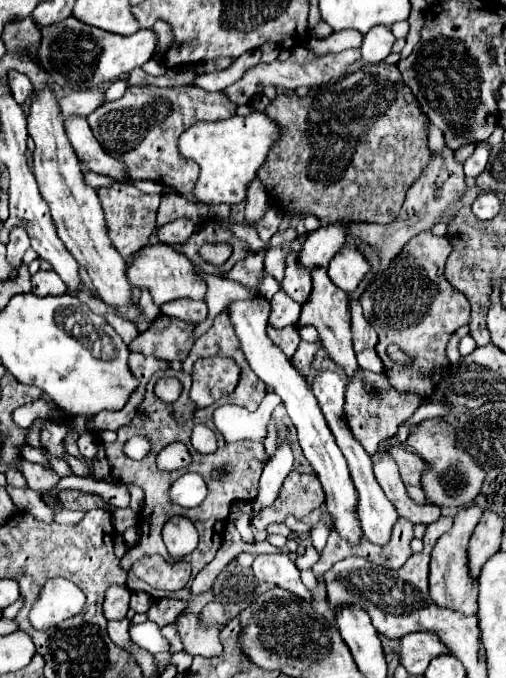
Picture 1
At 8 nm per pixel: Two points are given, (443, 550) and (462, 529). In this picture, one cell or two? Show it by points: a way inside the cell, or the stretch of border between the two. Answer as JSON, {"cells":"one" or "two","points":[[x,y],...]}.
{"cells":"one","points":[[453,540]]}

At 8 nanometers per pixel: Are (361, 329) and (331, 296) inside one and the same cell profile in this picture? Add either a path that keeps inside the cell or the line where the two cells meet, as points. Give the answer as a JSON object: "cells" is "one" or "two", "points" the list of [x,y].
{"cells":"two","points":[[350,300],[349,310],[351,313],[351,334],[353,339],[353,348],[357,354]]}

